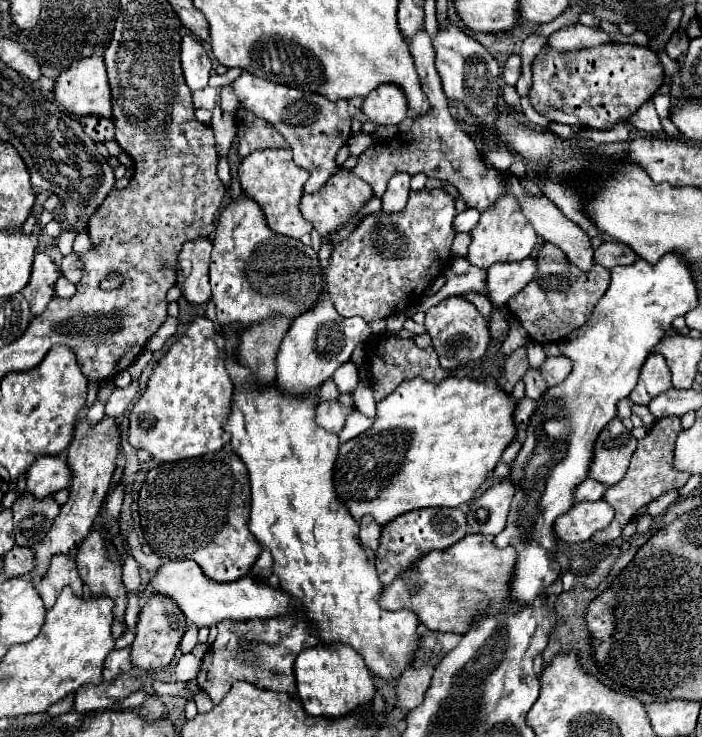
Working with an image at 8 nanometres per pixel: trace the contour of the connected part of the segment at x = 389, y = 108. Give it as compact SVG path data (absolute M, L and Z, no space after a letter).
M383 84L381 88L375 88L375 92L363 102L363 112L377 124L399 124L407 116L407 110L405 92L401 92L397 84Z

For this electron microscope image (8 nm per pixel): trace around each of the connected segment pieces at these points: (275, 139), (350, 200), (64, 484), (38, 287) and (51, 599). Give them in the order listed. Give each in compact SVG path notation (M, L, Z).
M239 106L239 110L235 112L235 122L237 122L237 154L241 158L249 156L255 150L287 148L285 138L273 128L273 124L257 118L243 106Z
M339 166L337 172L329 178L329 184L325 184L325 188L321 188L321 192L303 194L299 210L301 210L303 218L309 220L321 236L327 236L327 234L339 230L371 196L373 196L373 190L369 188L369 184L365 184L361 178L353 176L351 170Z
M41 456L27 472L27 490L37 498L45 498L69 488L71 478L73 472L63 456Z
M45 252L35 254L35 260L33 260L33 278L21 290L21 294L25 294L25 298L31 304L33 316L41 314L47 308L49 300L53 298L53 286L55 286L57 278L59 278L59 270L53 264L53 260Z
M53 556L45 576L41 578L37 592L45 602L45 608L51 608L57 600L57 590L63 586L71 586L75 596L83 596L83 582L79 578L77 566L71 556Z

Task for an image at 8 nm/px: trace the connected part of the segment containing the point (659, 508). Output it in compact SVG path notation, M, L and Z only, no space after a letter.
M671 490L671 492L667 492L667 494L663 494L663 496L659 496L655 502L651 502L649 506L645 506L638 510L637 516L642 516L644 514L649 514L649 516L659 516L659 514L663 514L665 510L667 510L667 506L669 504L673 504L677 500L677 492L675 490Z

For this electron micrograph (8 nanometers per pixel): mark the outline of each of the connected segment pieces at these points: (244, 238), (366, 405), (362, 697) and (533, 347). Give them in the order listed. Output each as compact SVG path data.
M239 196L237 200L229 202L229 206L221 212L213 238L209 276L213 290L211 300L217 310L219 326L229 326L231 322L239 322L239 326L245 328L251 322L261 322L277 314L293 320L301 312L313 308L323 292L323 280L319 274L319 262L315 250L311 246L305 246L301 240L273 232L267 226L261 206L257 206L257 202L251 200L249 196Z
M359 384L359 388L353 392L353 400L355 400L355 408L359 412L363 412L367 418L375 418L375 398L369 386Z
M317 644L303 650L295 660L297 696L311 716L345 716L361 704L369 704L375 694L373 676L359 652L347 644Z
M529 344L527 346L527 356L529 356L531 368L535 368L535 370L539 370L541 364L545 362L545 352L543 352L541 344Z

